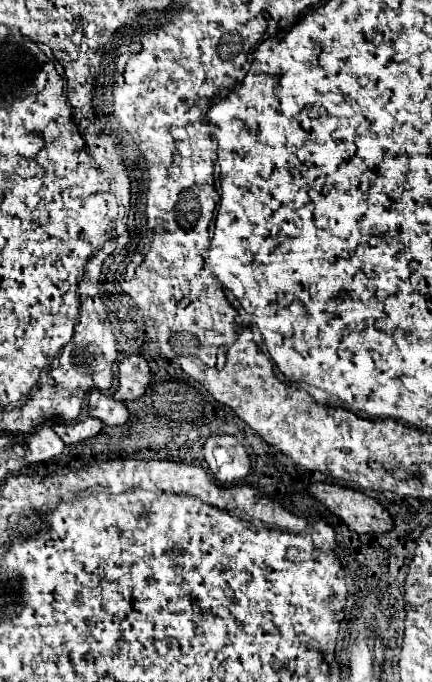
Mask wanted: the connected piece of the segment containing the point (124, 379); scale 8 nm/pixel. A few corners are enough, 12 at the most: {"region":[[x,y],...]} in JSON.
{"region":[[143,356],[119,364],[113,398],[127,402],[143,396],[151,382]]}

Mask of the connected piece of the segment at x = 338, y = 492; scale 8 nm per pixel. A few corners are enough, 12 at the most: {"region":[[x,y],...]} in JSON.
{"region":[[317,482],[309,492],[357,534],[393,528],[359,490]]}

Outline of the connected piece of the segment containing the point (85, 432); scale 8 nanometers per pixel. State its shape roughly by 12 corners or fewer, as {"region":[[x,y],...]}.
{"region":[[97,418],[73,424],[55,424],[55,434],[65,444],[95,436],[103,428]]}

